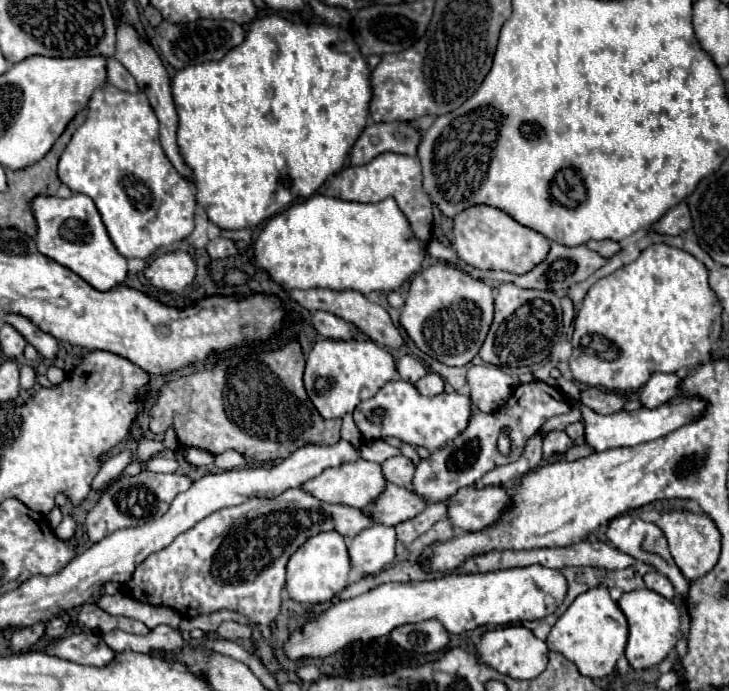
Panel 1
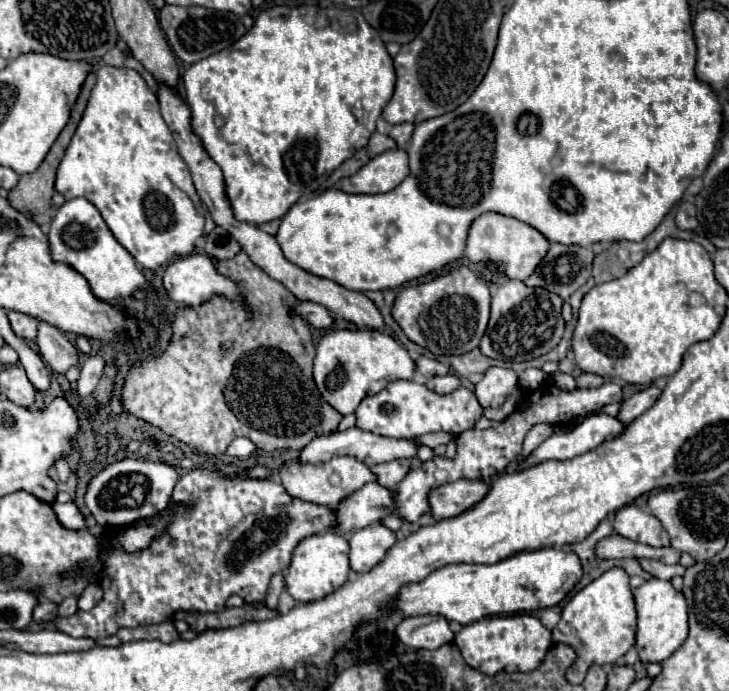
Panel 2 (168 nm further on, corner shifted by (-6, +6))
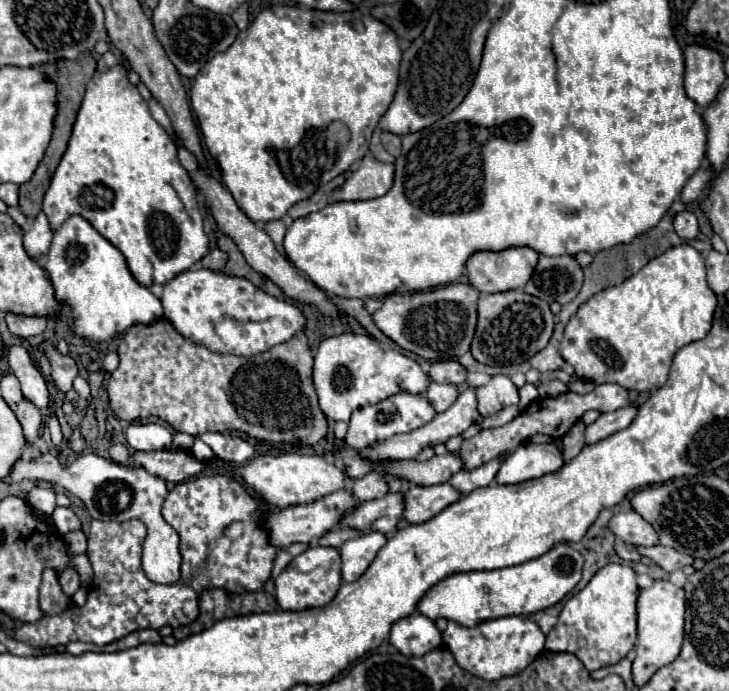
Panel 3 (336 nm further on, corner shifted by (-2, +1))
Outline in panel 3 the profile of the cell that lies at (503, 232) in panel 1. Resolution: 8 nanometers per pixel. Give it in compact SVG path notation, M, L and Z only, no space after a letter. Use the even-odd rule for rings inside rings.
M513 247L505 251L479 251L467 261L469 283L481 293L503 293L521 289L535 265L537 253L529 247Z

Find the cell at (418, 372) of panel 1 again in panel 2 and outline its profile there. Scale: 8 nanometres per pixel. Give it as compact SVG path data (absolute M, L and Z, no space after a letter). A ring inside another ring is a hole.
M419 356L419 358L415 360L415 366L417 366L417 372L423 374L425 378L431 378L431 376L435 376L435 374L447 374L447 372L449 372L447 366L443 366L443 364L437 362L437 360L431 360L431 358L427 358L427 356Z

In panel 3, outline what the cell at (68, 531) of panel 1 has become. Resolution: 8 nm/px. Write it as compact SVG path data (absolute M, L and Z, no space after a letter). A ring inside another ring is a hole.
M57 507L57 509L53 511L53 521L55 521L55 525L57 525L57 529L59 529L61 535L65 535L65 533L69 533L69 531L73 531L73 529L81 529L79 519L77 519L75 513L73 513L71 509L67 509L67 507Z

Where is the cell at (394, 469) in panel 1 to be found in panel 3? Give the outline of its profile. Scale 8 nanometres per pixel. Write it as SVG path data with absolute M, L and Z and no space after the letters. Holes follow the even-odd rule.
M373 471L373 473L365 475L363 479L357 479L357 481L353 483L353 489L351 489L353 497L355 497L357 501L361 501L361 503L363 503L363 501L371 501L371 499L379 499L379 497L383 497L387 491L389 491L389 487L387 487L385 475L383 475L381 471Z

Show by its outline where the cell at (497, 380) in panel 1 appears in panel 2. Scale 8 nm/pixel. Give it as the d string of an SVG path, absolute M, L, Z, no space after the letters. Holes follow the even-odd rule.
M491 366L479 384L475 384L475 396L483 408L497 408L517 388L517 374L511 368Z

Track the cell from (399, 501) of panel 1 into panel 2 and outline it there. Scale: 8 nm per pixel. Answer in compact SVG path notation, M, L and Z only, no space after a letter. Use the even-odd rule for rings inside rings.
M369 482L345 498L335 512L337 526L333 526L333 530L351 532L381 522L385 516L395 514L397 510L393 510L393 490L381 486L379 482Z

